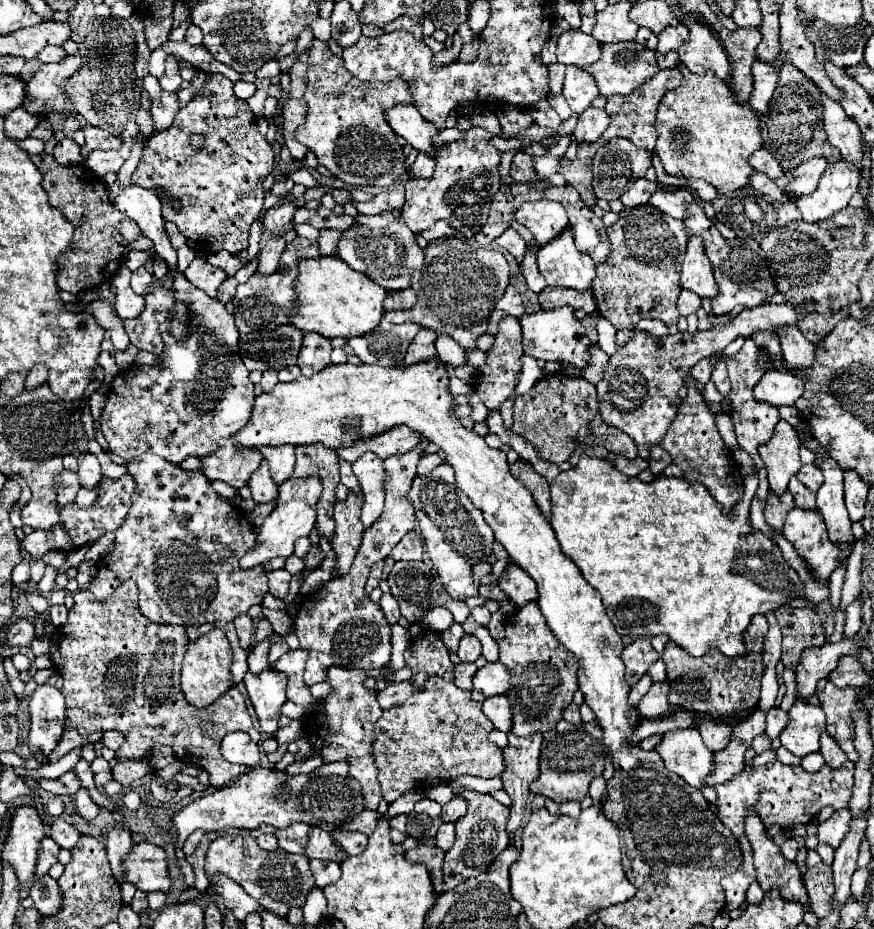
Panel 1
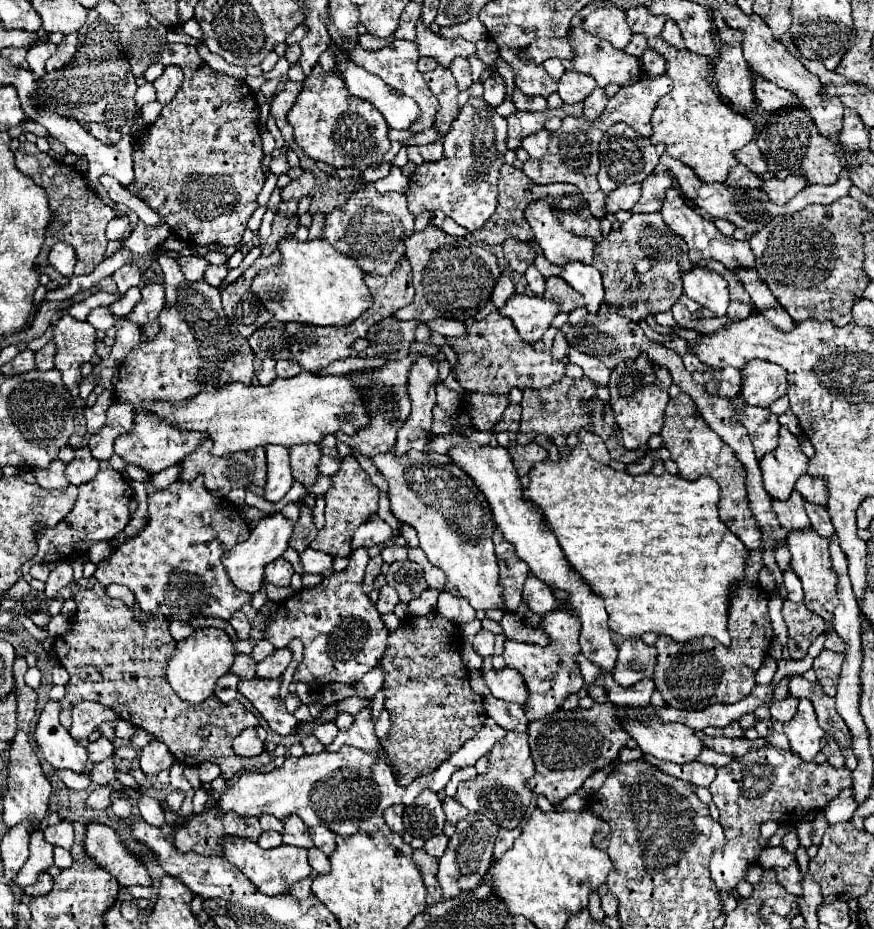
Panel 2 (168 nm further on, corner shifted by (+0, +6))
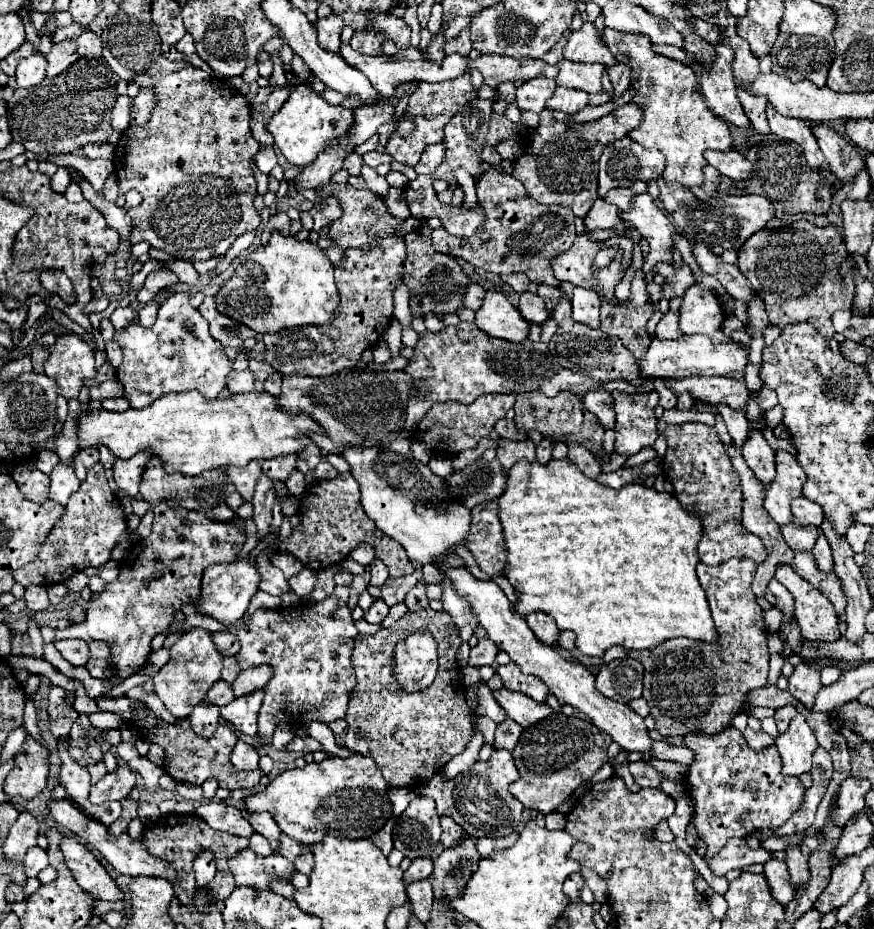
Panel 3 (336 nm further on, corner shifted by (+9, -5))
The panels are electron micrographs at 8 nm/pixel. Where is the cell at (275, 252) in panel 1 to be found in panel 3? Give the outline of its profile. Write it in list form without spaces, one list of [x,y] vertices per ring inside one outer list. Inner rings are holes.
[[[277,212],[277,214],[273,214],[269,218],[269,226],[273,230],[279,230],[283,236],[289,236],[289,224],[291,224],[291,220],[289,220],[289,216],[285,212]]]

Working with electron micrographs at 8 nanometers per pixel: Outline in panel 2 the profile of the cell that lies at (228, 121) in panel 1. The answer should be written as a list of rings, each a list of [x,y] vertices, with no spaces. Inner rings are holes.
[[[168,43],[166,49],[162,51],[160,61],[162,61],[164,65],[178,65],[178,67],[182,69],[182,73],[184,73],[184,85],[182,85],[182,89],[176,93],[176,97],[172,99],[172,103],[162,109],[162,113],[158,115],[156,123],[148,125],[146,131],[144,131],[144,133],[140,135],[140,139],[136,141],[136,149],[134,149],[134,153],[132,153],[136,179],[134,179],[134,183],[132,183],[128,189],[130,189],[136,197],[140,197],[148,207],[152,207],[152,209],[160,215],[160,221],[166,223],[166,225],[172,229],[172,233],[174,233],[178,239],[186,241],[188,245],[210,245],[210,243],[216,243],[216,245],[222,245],[222,247],[226,247],[226,245],[240,245],[240,243],[242,243],[242,235],[244,235],[244,231],[246,231],[246,223],[248,223],[250,215],[258,209],[256,197],[258,197],[258,193],[260,193],[260,189],[262,189],[262,185],[264,185],[264,175],[262,175],[262,169],[260,169],[260,161],[262,161],[262,155],[264,155],[264,153],[262,153],[262,139],[260,139],[260,131],[258,131],[258,123],[256,123],[256,121],[258,121],[258,103],[256,103],[256,99],[254,99],[254,93],[252,93],[252,89],[250,89],[242,79],[234,79],[234,77],[230,77],[230,75],[224,75],[224,73],[218,73],[218,71],[210,69],[210,67],[202,61],[202,57],[198,55],[198,51],[196,51],[194,47],[180,45],[180,43]]]

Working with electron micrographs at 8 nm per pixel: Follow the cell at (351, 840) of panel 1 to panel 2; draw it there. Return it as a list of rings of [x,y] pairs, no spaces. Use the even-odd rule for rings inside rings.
[[[316,825],[316,827],[308,829],[308,831],[310,831],[310,835],[312,835],[314,847],[322,849],[322,851],[324,851],[324,853],[328,853],[328,855],[336,849],[336,843],[334,843],[334,837],[336,837],[336,835],[334,835],[330,829]]]

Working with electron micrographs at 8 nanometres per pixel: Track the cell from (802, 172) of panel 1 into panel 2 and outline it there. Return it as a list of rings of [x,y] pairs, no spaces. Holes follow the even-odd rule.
[[[786,177],[784,181],[778,181],[778,179],[768,179],[768,181],[764,181],[764,185],[762,185],[762,191],[768,195],[768,199],[770,201],[774,201],[774,203],[778,203],[778,205],[784,205],[784,203],[788,203],[798,191],[802,191],[806,187],[806,181],[804,181],[804,177]]]

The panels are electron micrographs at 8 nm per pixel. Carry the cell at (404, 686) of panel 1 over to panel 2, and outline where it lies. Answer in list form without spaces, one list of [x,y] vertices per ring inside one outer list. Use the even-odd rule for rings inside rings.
[[[348,697],[348,699],[342,699],[336,703],[338,713],[350,713],[350,715],[360,713],[362,707],[364,707],[364,699],[360,699],[360,697]]]

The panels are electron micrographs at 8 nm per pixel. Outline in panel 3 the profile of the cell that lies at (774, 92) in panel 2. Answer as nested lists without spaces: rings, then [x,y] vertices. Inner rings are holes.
[[[767,104],[767,120],[769,120],[771,132],[777,138],[781,138],[781,140],[793,140],[793,142],[797,142],[803,148],[803,154],[805,154],[807,164],[811,168],[829,170],[827,162],[823,160],[823,154],[821,154],[821,150],[817,146],[817,138],[815,138],[811,126],[805,120],[779,116],[779,112],[775,112],[775,108],[771,108],[771,104]]]

